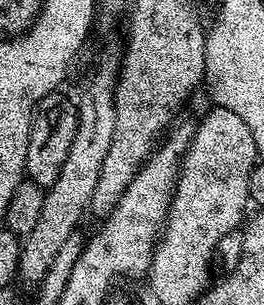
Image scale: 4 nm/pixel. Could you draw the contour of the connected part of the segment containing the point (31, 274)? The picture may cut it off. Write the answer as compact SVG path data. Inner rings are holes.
M109 44L95 67L95 76L87 92L77 99L77 137L73 137L73 145L65 156L65 165L61 165L61 177L57 177L57 181L53 181L53 185L45 190L45 206L41 208L33 233L22 240L18 278L31 285L42 281L64 240L67 240L69 233L80 228L83 214L88 214L93 189L97 189L97 177L101 177L101 165L105 165L105 153L109 153L109 145L113 145L113 129L117 125L115 82L119 79L120 62L120 44Z

